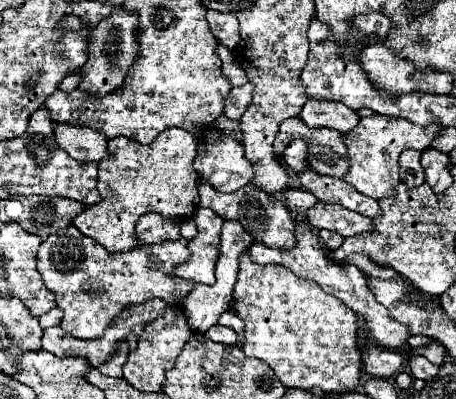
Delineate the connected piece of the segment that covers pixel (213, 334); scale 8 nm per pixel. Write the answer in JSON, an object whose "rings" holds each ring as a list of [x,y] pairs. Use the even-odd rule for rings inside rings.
{"rings":[[[214,325],[212,329],[208,329],[204,333],[208,339],[216,341],[216,343],[224,343],[224,345],[236,345],[236,333],[228,327],[222,327],[222,325]]]}

